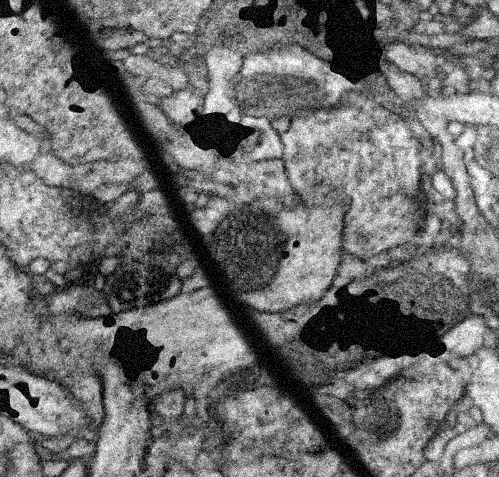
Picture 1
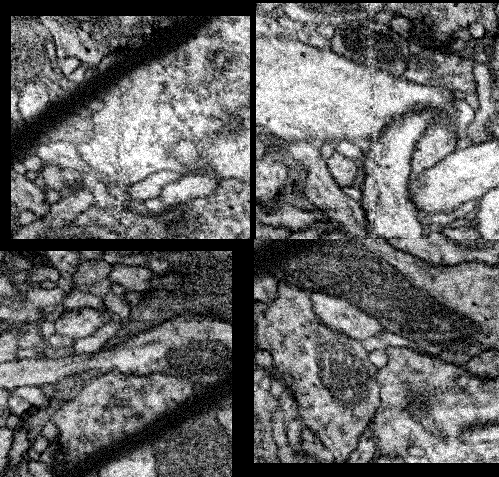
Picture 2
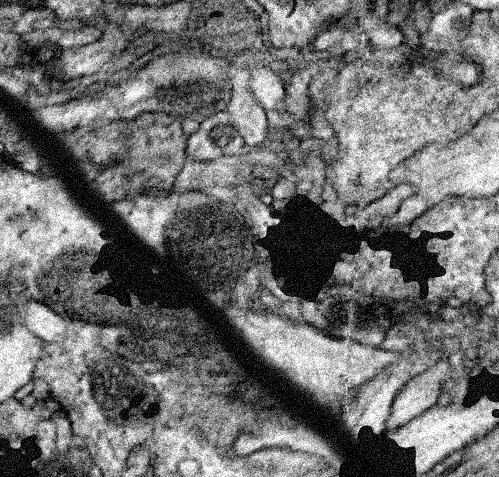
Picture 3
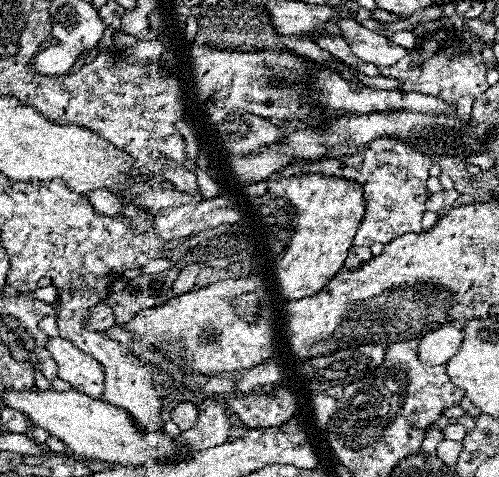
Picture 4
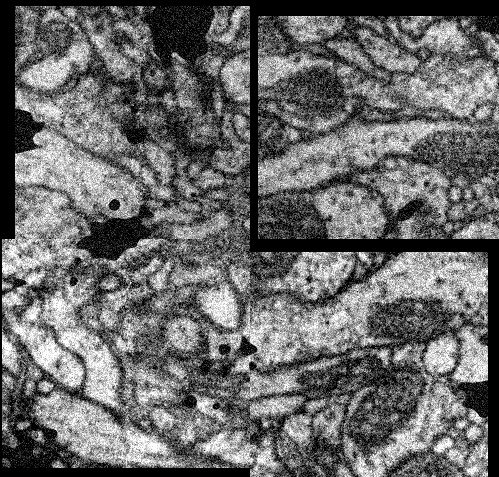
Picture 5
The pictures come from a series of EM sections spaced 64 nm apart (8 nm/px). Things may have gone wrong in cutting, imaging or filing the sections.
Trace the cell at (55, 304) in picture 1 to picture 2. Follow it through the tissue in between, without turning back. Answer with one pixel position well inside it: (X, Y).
(443, 67)

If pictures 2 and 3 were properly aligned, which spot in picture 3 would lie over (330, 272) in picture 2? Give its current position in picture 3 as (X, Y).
(112, 306)

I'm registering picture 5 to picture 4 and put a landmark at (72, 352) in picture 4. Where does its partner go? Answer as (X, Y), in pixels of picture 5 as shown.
(55, 348)

